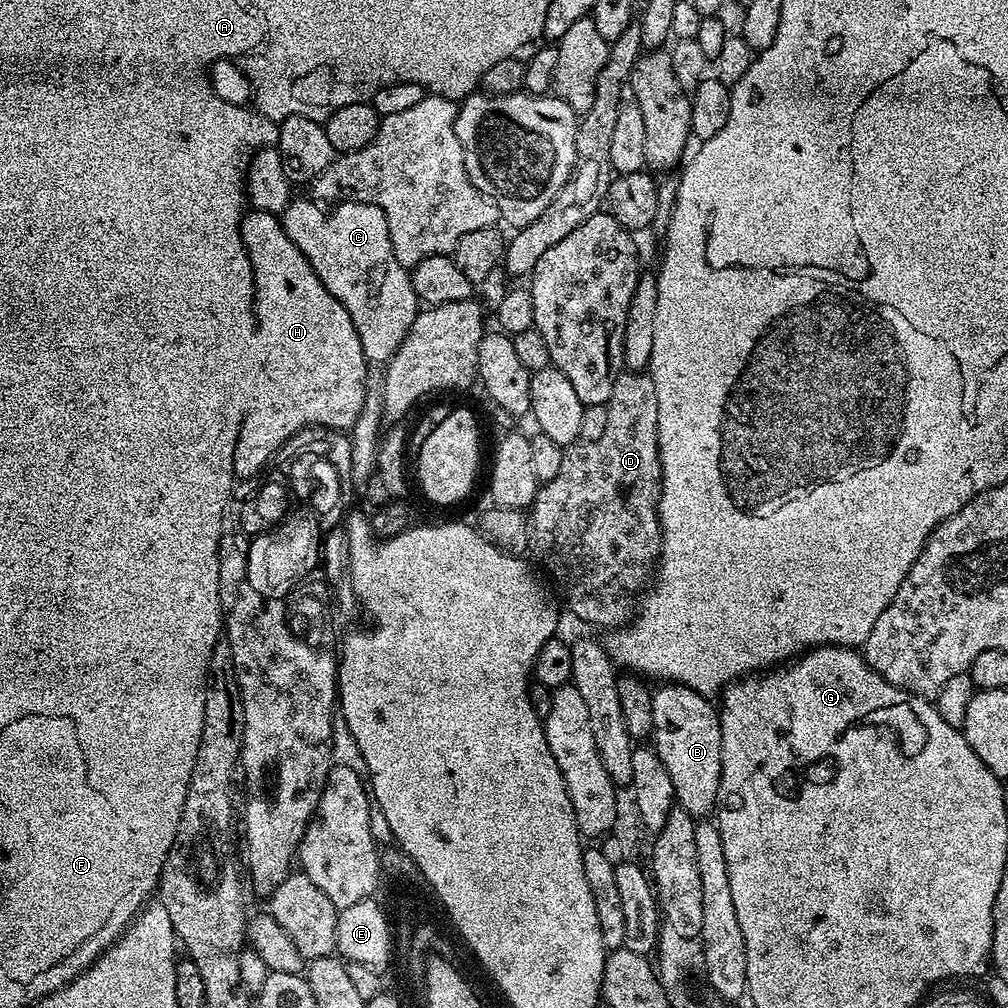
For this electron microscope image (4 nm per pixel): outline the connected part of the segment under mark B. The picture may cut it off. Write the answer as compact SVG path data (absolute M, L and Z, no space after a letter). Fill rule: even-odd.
M664 682L660 689L652 692L652 709L654 710L654 726L651 739L662 766L666 766L666 774L670 774L670 782L674 782L676 803L693 818L708 818L717 811L720 799L720 775L722 774L722 730L720 729L720 712L712 705L713 701L700 692L690 690L685 684Z

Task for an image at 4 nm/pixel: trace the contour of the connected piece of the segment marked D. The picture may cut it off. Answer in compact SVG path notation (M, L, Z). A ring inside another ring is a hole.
M624 370L619 373L614 382L614 390L610 394L607 402L608 418L606 430L602 433L602 438L594 442L580 440L575 444L569 444L564 448L562 454L562 467L558 470L558 475L550 478L550 482L540 484L536 490L536 499L530 505L530 552L540 559L540 564L548 568L550 575L556 579L556 584L560 587L560 592L564 595L564 600L568 603L568 608L580 620L585 620L588 624L597 624L600 628L615 630L625 623L633 615L634 600L632 604L631 596L643 589L649 583L653 575L653 565L657 563L660 555L660 515L657 506L660 505L660 443L658 442L658 394L654 390L654 382L651 375L644 372L632 372Z

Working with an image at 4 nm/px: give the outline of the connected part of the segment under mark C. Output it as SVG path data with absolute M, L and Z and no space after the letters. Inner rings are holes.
M292 198L282 211L282 223L286 234L290 234L290 242L294 242L294 246L298 246L302 254L306 254L322 286L326 286L332 297L342 302L346 314L350 314L354 330L358 330L358 338L364 347L364 359L369 365L384 366L396 353L410 326L416 320L418 301L409 269L402 267L398 258L394 258L394 246L390 242L390 230L386 226L386 214L382 214L377 204L365 204L351 198L343 202L345 204L340 204L327 212L312 200Z

